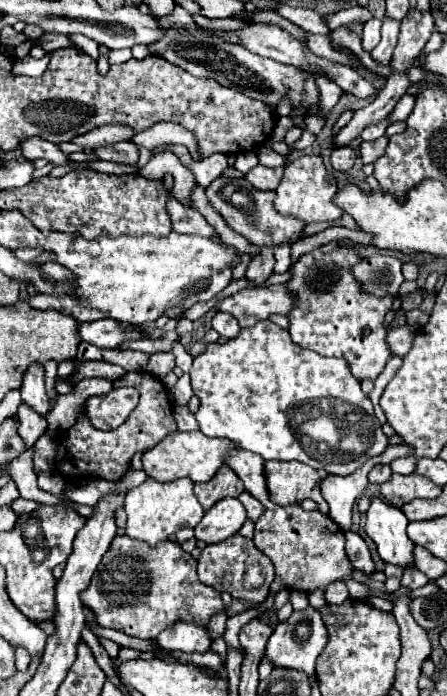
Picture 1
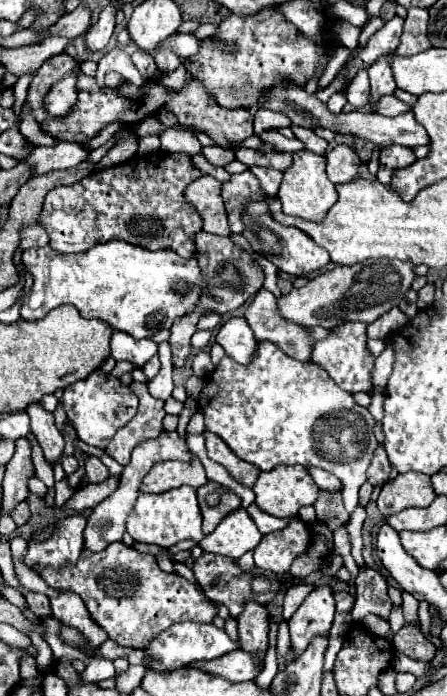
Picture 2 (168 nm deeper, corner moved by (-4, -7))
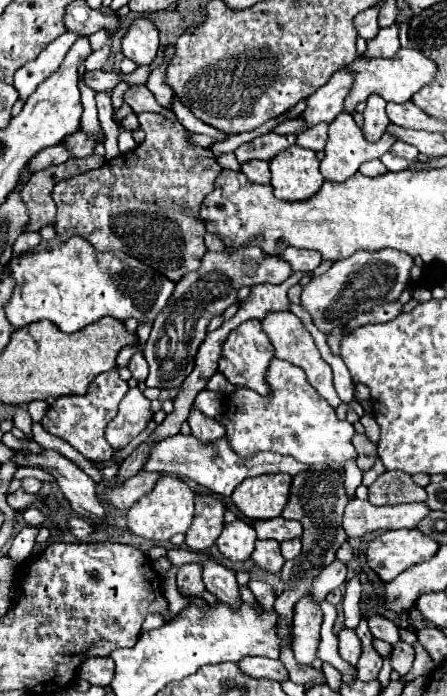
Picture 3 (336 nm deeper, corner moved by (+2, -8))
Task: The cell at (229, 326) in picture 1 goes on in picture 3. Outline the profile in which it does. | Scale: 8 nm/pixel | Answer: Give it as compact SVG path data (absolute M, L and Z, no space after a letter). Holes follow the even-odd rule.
M248 320L228 334L228 340L222 344L222 356L218 360L218 370L232 384L248 386L248 388L256 390L258 394L268 394L268 384L264 380L264 374L266 374L266 368L268 368L272 356L274 356L274 348L272 348L270 340L266 338L266 334L260 330L260 322Z

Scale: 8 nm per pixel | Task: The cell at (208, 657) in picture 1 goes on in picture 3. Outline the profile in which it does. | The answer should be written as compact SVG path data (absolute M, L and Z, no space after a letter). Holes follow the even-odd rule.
M248 656L248 660L240 660L238 668L252 678L266 678L266 680L288 680L286 668L282 666L280 660L268 660L260 656Z

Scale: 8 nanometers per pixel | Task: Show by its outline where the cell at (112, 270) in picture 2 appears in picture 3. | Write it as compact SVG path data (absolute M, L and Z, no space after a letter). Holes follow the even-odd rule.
M74 236L66 242L58 242L58 240L42 242L34 252L16 258L10 264L10 268L16 280L16 288L6 306L6 318L16 328L38 320L52 320L56 326L60 326L62 332L76 332L96 322L102 316L112 316L120 322L126 322L128 318L136 318L140 324L152 324L176 288L176 282L144 266L140 260L124 252L104 252L104 254L94 252L94 248L80 236Z

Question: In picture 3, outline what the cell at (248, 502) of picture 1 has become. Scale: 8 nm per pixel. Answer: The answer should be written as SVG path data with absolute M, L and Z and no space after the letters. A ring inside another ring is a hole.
M282 516L274 518L274 520L250 520L250 524L254 526L258 538L266 538L266 540L290 540L294 536L302 536L302 528L298 520L284 520Z

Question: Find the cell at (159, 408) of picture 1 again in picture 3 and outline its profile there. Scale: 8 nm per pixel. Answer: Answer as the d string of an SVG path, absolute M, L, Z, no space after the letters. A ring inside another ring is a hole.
M130 388L124 400L120 402L120 410L116 418L106 428L106 440L114 450L124 448L132 438L136 438L146 424L152 420L150 400L138 390Z

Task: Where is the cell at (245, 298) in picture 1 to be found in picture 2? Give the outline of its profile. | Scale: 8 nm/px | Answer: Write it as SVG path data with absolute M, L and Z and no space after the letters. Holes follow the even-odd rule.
M368 259L354 263L352 267L334 267L328 273L316 275L304 287L292 289L290 295L278 299L278 307L284 319L294 323L306 323L306 327L324 327L334 329L348 321L372 323L392 307L396 307L404 293L414 281L414 265L400 259ZM352 287L352 297L350 297Z

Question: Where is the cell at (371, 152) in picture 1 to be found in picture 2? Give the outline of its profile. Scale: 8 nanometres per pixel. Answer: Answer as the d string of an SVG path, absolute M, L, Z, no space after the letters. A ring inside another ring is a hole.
M384 147L380 153L380 167L388 167L388 169L402 169L408 167L416 161L416 155L412 149L408 147Z

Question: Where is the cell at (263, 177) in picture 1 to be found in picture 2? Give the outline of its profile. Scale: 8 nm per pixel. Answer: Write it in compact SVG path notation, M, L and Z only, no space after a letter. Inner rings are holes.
M252 167L250 171L260 179L262 191L266 191L270 197L274 197L278 193L278 187L280 187L280 181L282 181L282 173L280 171L266 169L266 167Z

